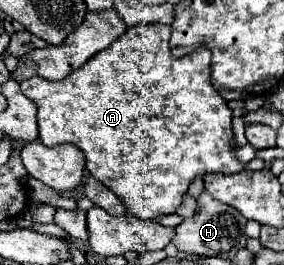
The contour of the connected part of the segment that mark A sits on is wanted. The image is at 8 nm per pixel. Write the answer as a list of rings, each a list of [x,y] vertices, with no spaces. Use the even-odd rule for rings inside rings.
[[[165,24],[131,26],[119,40],[97,52],[81,70],[67,78],[51,82],[33,76],[21,82],[21,92],[37,106],[39,140],[45,146],[63,142],[77,146],[85,154],[87,170],[117,192],[117,196],[125,200],[125,206],[143,220],[173,214],[197,174],[235,174],[243,170],[243,162],[235,158],[235,152],[229,146],[233,114],[209,82],[209,48],[201,46],[187,56],[175,58],[169,48],[169,34],[171,28]]]

